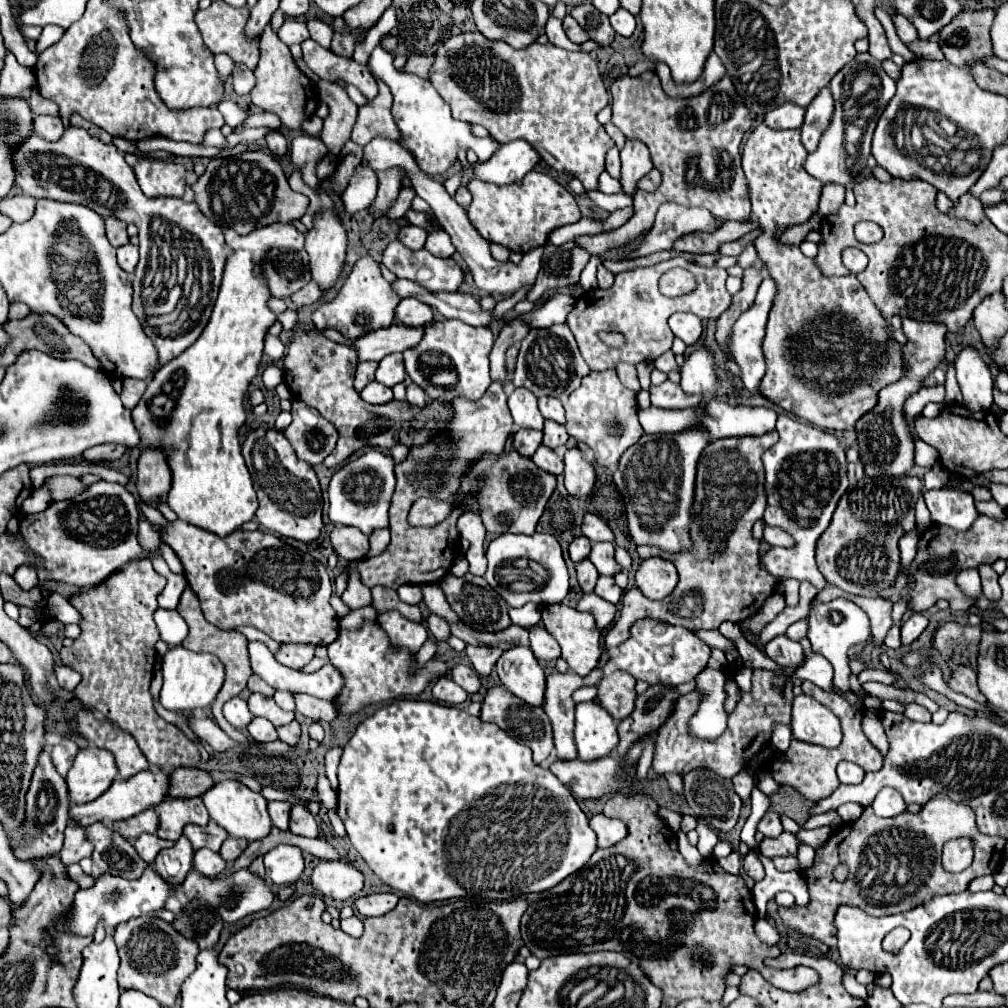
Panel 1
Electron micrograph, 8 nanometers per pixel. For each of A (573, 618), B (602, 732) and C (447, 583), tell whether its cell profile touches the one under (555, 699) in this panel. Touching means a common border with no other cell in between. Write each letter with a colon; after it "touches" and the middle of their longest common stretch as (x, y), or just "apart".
A: touches (580, 674)
B: touches (573, 731)
C: apart

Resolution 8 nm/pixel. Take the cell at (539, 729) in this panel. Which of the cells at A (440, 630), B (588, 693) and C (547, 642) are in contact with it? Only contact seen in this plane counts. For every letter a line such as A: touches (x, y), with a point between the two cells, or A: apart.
A: apart
B: apart
C: apart

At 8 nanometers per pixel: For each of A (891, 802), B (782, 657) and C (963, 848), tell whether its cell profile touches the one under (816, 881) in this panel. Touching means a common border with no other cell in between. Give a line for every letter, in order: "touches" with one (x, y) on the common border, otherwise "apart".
A: touches (883, 816)
B: apart
C: touches (971, 850)

